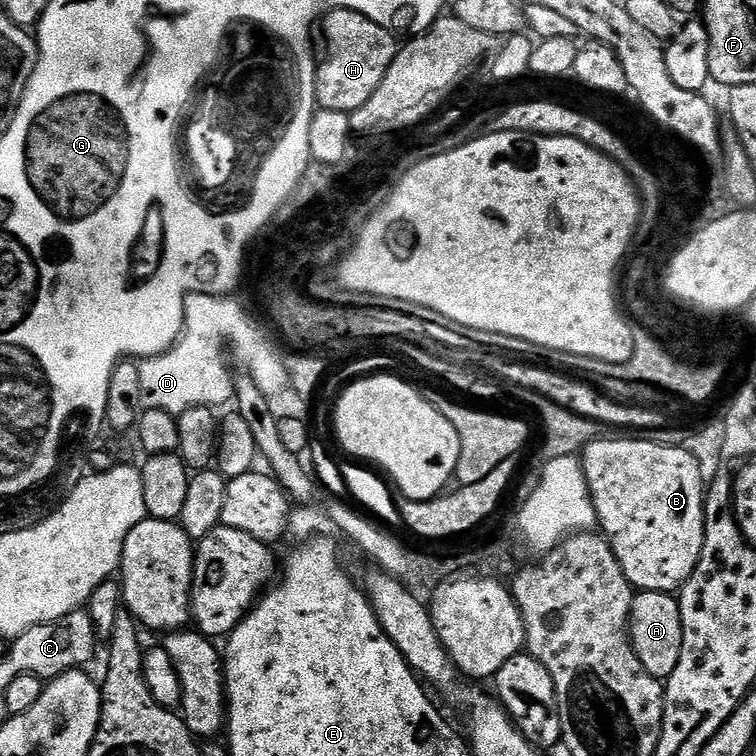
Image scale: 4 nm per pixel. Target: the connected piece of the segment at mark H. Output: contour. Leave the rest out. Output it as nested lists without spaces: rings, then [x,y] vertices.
[[[335,8],[319,21],[315,96],[319,109],[352,113],[370,100],[400,49],[395,33],[350,8]]]

